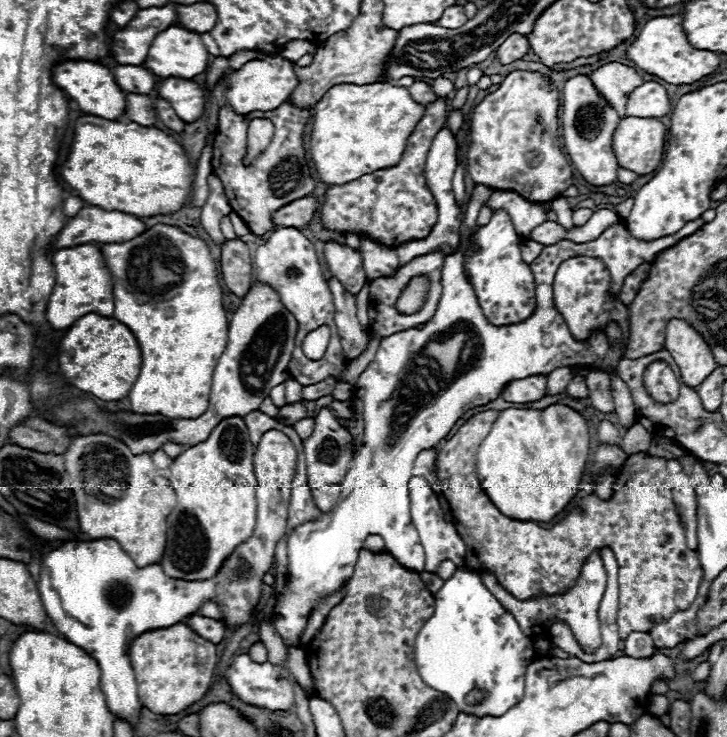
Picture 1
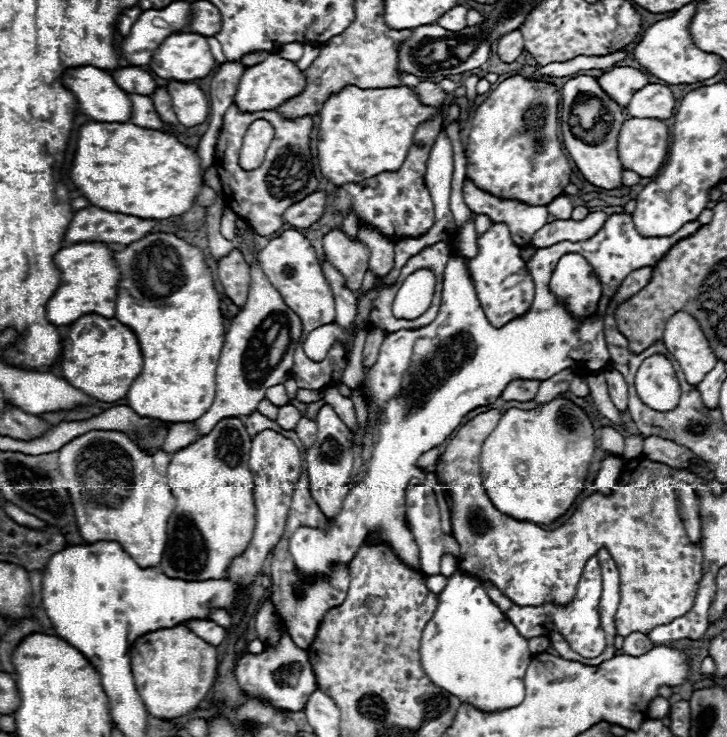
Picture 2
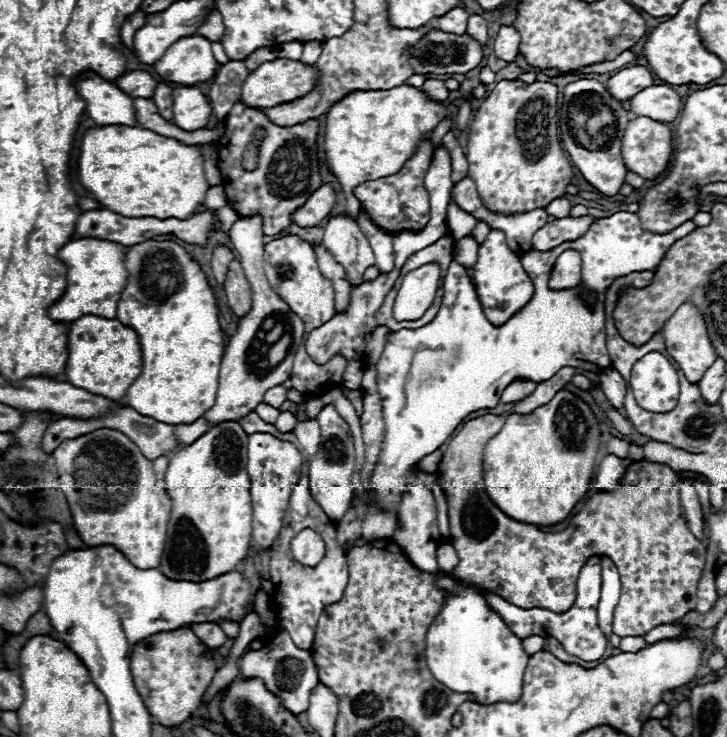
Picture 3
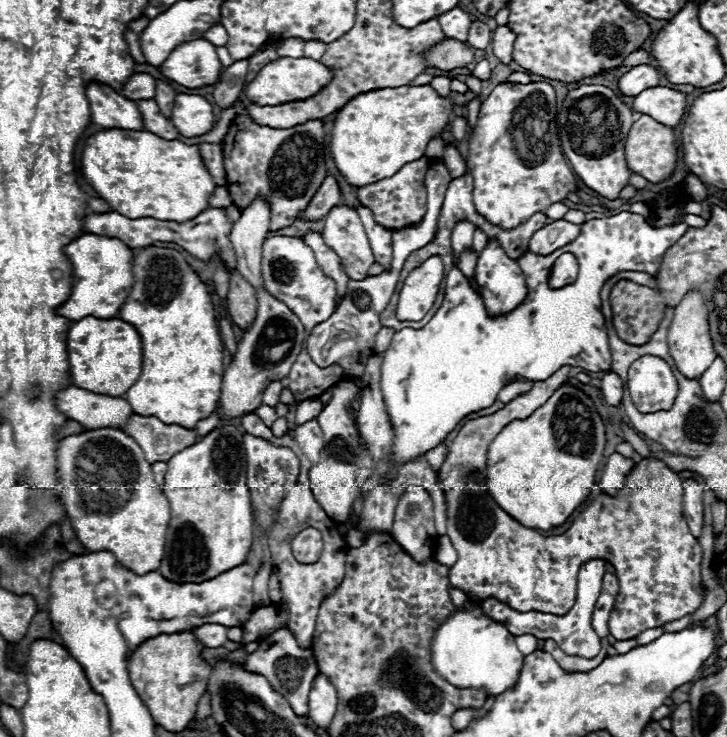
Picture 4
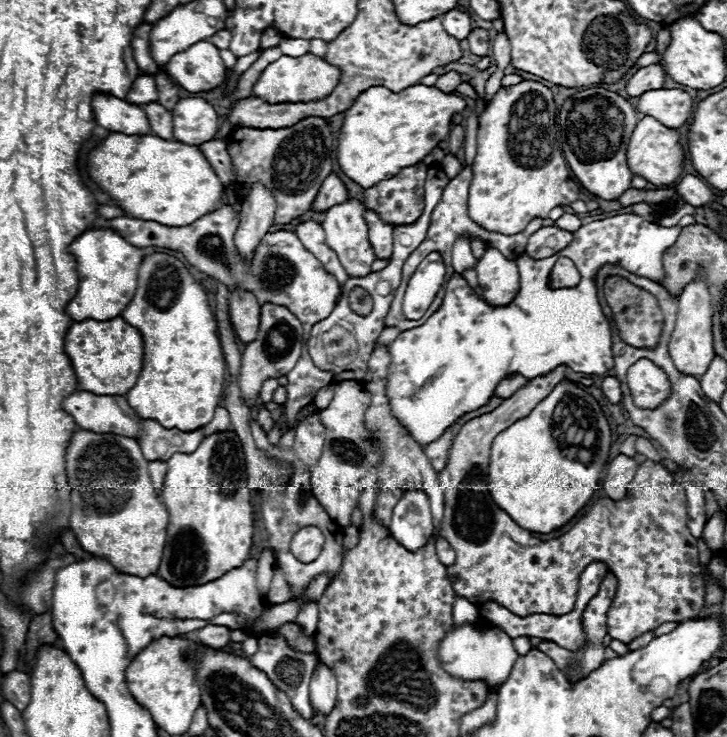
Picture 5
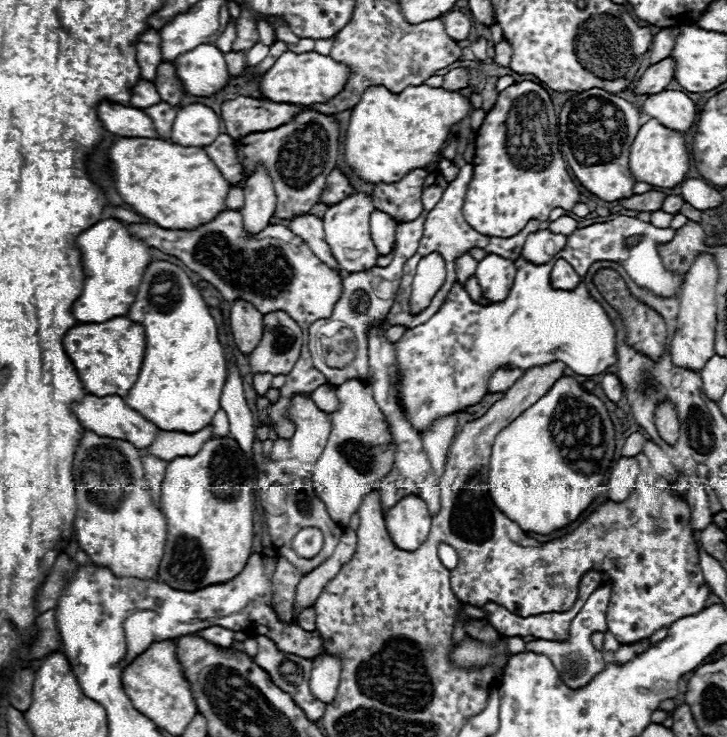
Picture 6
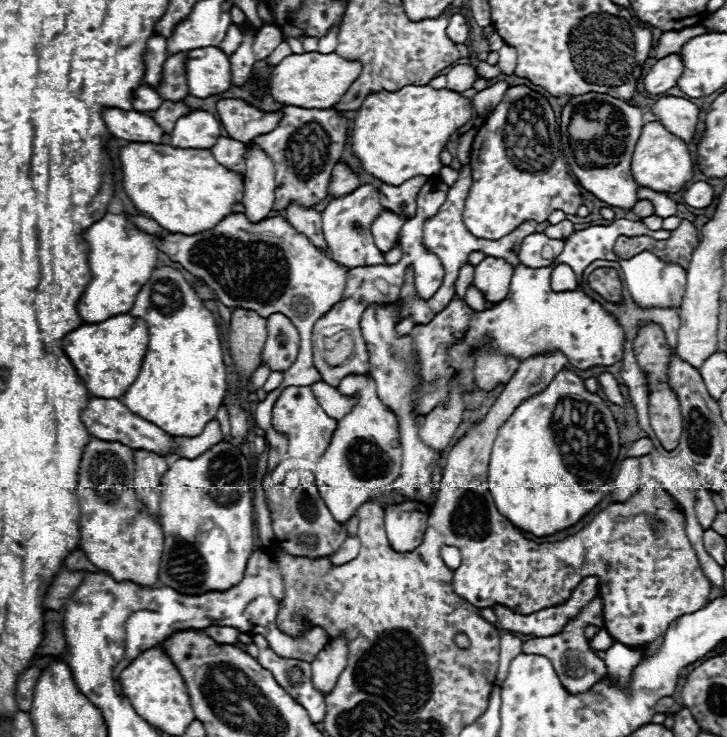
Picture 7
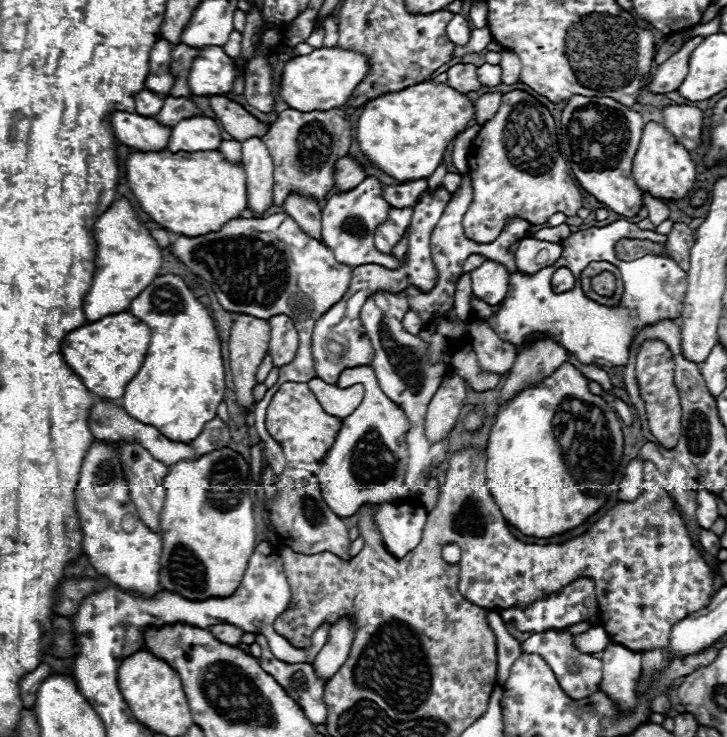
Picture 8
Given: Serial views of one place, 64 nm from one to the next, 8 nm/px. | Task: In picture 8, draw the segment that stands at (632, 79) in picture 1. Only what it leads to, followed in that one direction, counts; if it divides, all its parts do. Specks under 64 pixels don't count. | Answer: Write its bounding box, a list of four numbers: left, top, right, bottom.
[648,36,704,94]

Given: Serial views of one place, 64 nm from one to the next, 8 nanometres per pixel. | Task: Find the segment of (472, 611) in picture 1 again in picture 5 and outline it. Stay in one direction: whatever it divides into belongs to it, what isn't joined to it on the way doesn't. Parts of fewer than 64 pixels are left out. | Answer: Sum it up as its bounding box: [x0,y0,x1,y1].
[440,624,518,690]

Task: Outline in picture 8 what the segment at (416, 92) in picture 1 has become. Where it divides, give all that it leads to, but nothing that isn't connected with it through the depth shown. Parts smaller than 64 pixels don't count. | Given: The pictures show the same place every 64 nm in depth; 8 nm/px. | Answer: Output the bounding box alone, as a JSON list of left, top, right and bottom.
[448,64,482,94]

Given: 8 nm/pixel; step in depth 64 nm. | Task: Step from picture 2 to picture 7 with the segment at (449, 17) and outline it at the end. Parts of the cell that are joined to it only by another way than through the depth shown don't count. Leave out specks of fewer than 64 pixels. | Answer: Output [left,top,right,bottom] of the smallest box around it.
[446,14,470,44]

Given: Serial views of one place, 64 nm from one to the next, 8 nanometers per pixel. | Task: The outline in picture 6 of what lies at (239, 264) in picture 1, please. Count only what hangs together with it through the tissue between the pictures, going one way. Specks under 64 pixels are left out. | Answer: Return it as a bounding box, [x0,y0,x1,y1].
[230,300,264,356]

